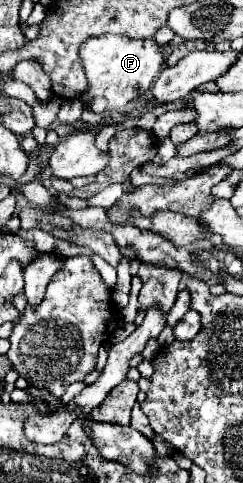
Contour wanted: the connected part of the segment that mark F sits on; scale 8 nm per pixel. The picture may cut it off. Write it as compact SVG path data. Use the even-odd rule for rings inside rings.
M116 34L92 36L80 46L80 60L88 76L88 86L84 96L88 98L106 98L110 108L122 108L134 98L148 92L152 80L156 78L164 54L154 38L150 40L128 40Z

